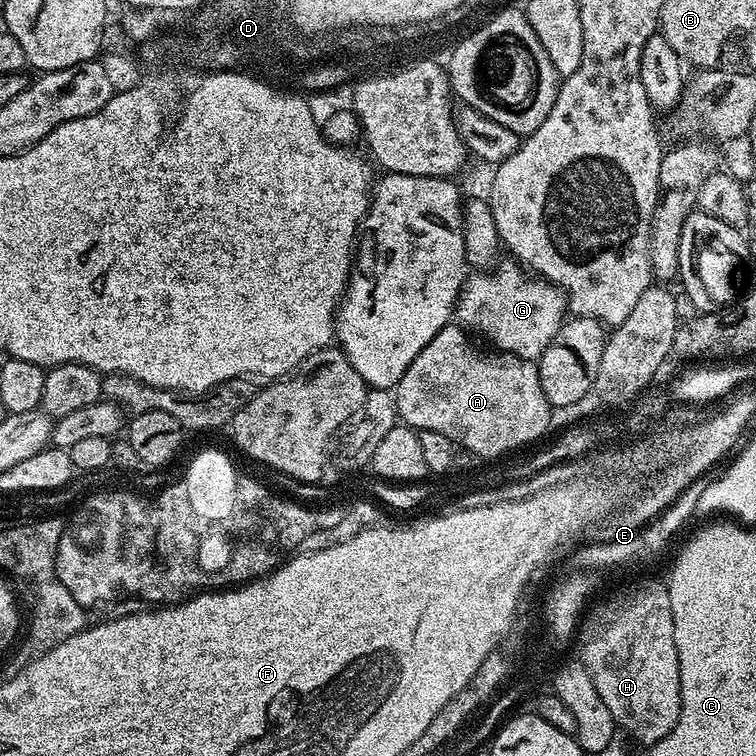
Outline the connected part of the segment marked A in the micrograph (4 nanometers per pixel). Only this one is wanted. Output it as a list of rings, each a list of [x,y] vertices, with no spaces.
[[[449,322],[442,330],[438,330],[438,334],[434,334],[434,338],[430,338],[426,350],[422,350],[422,354],[410,362],[406,374],[402,374],[396,383],[394,395],[397,417],[409,428],[438,430],[438,434],[446,434],[446,438],[453,440],[463,451],[465,448],[476,456],[500,458],[524,450],[527,444],[547,434],[554,413],[554,408],[543,393],[537,361],[518,358],[499,350],[483,352],[472,345],[471,339],[473,337],[455,322]]]

